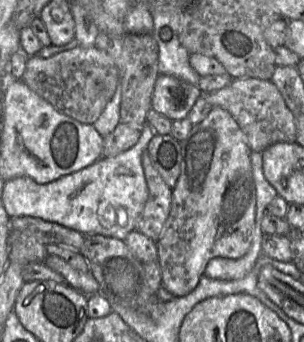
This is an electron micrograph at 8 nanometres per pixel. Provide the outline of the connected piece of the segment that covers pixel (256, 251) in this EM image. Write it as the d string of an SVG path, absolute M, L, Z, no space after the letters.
M254 228L252 244L243 257L238 259L214 257L207 263L204 274L209 278L219 280L239 280L244 278L262 255L262 244L259 244L259 240L258 237L255 238Z

